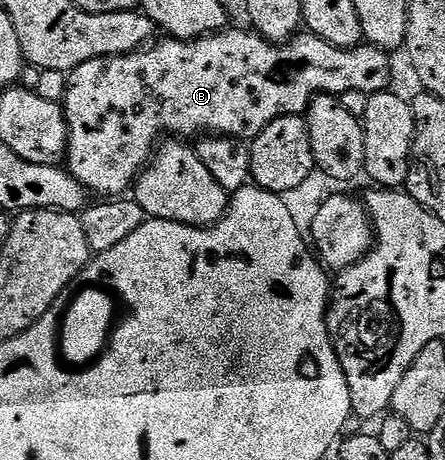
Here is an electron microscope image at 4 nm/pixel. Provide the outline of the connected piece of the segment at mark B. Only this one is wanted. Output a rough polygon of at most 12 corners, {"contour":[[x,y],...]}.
{"contour":[[230,27],[68,73],[67,170],[124,197],[162,138],[252,141],[386,91],[365,42]]}

